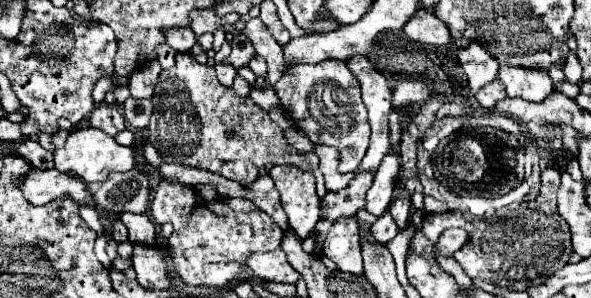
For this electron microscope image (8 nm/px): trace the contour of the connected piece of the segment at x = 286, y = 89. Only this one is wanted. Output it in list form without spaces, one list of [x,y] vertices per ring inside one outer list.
[[[325,59],[317,65],[301,63],[287,67],[275,83],[275,93],[279,95],[285,115],[297,129],[301,129],[313,143],[329,145],[339,151],[339,173],[357,171],[365,149],[369,147],[371,129],[361,101],[359,81],[343,61]]]

